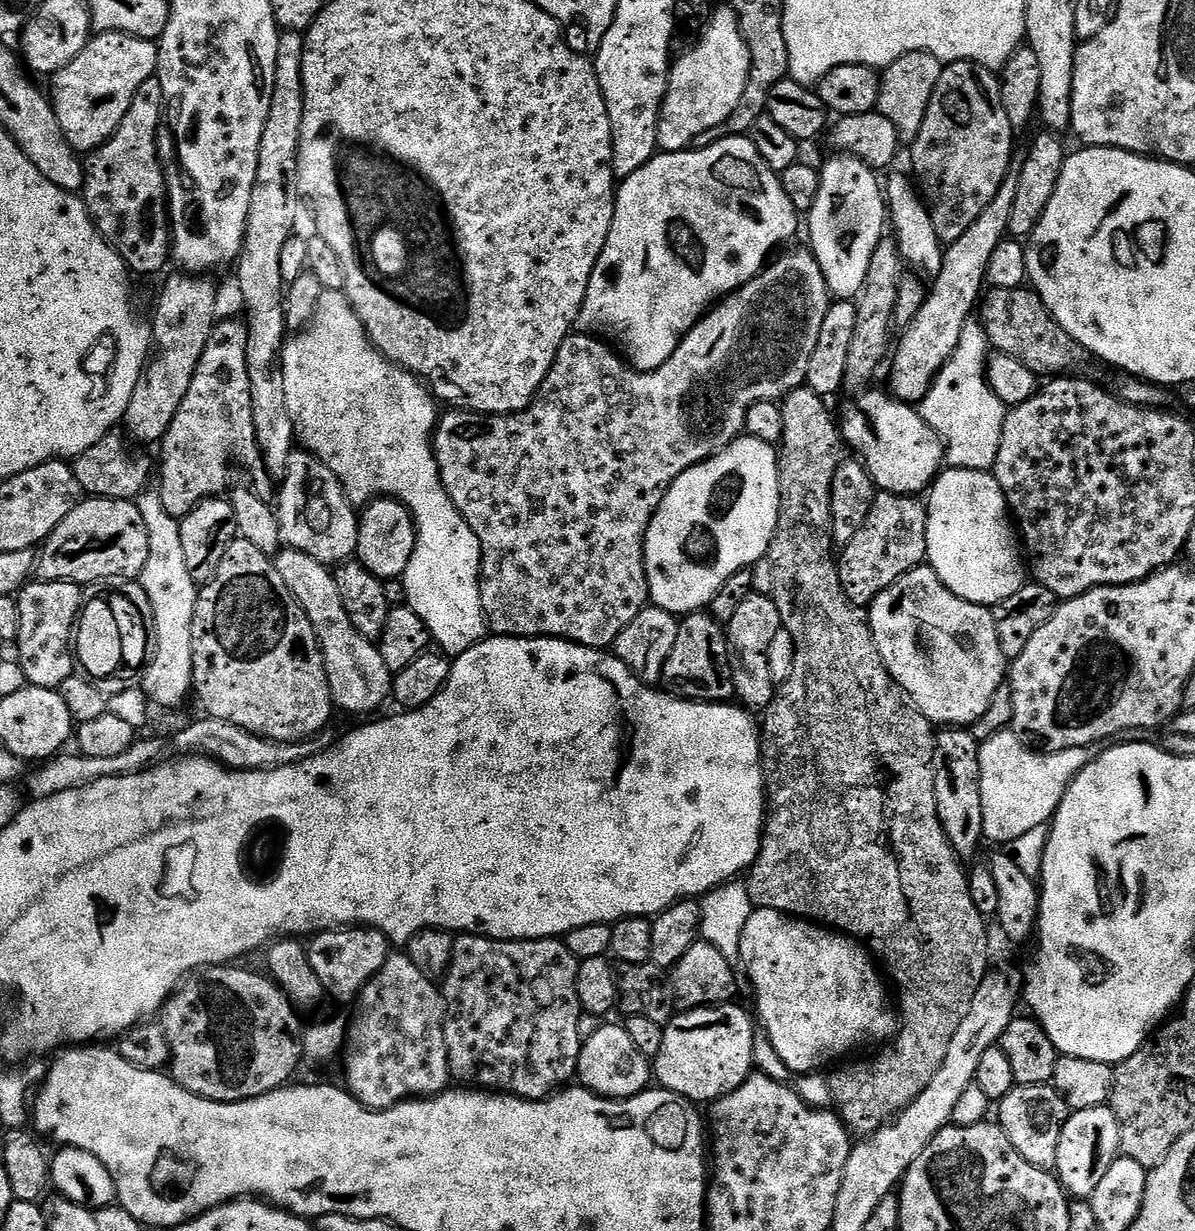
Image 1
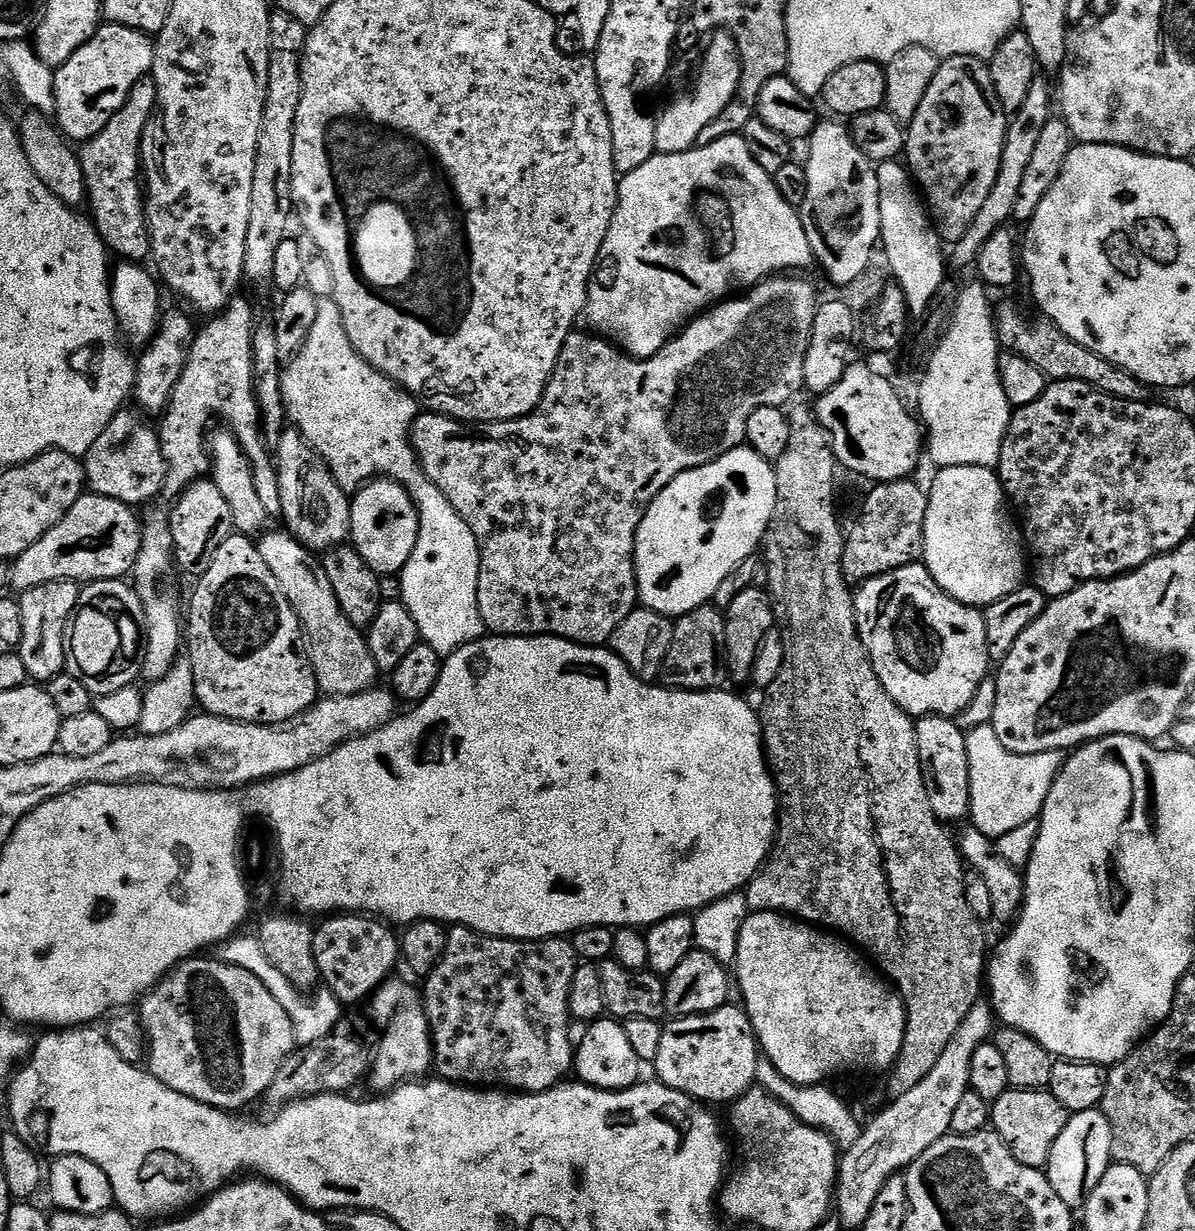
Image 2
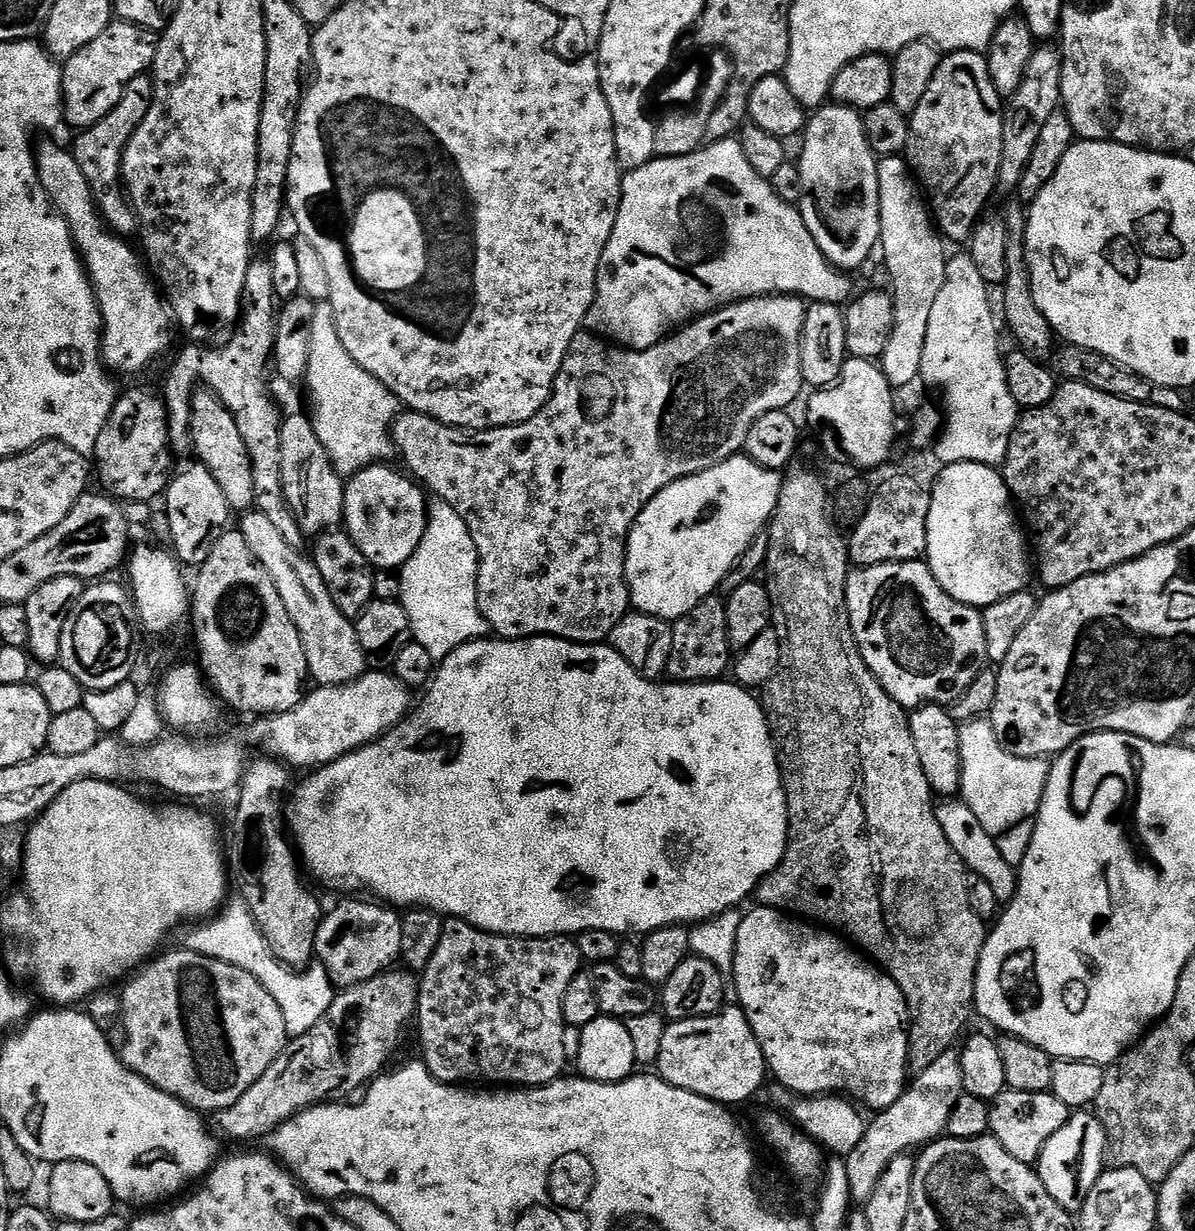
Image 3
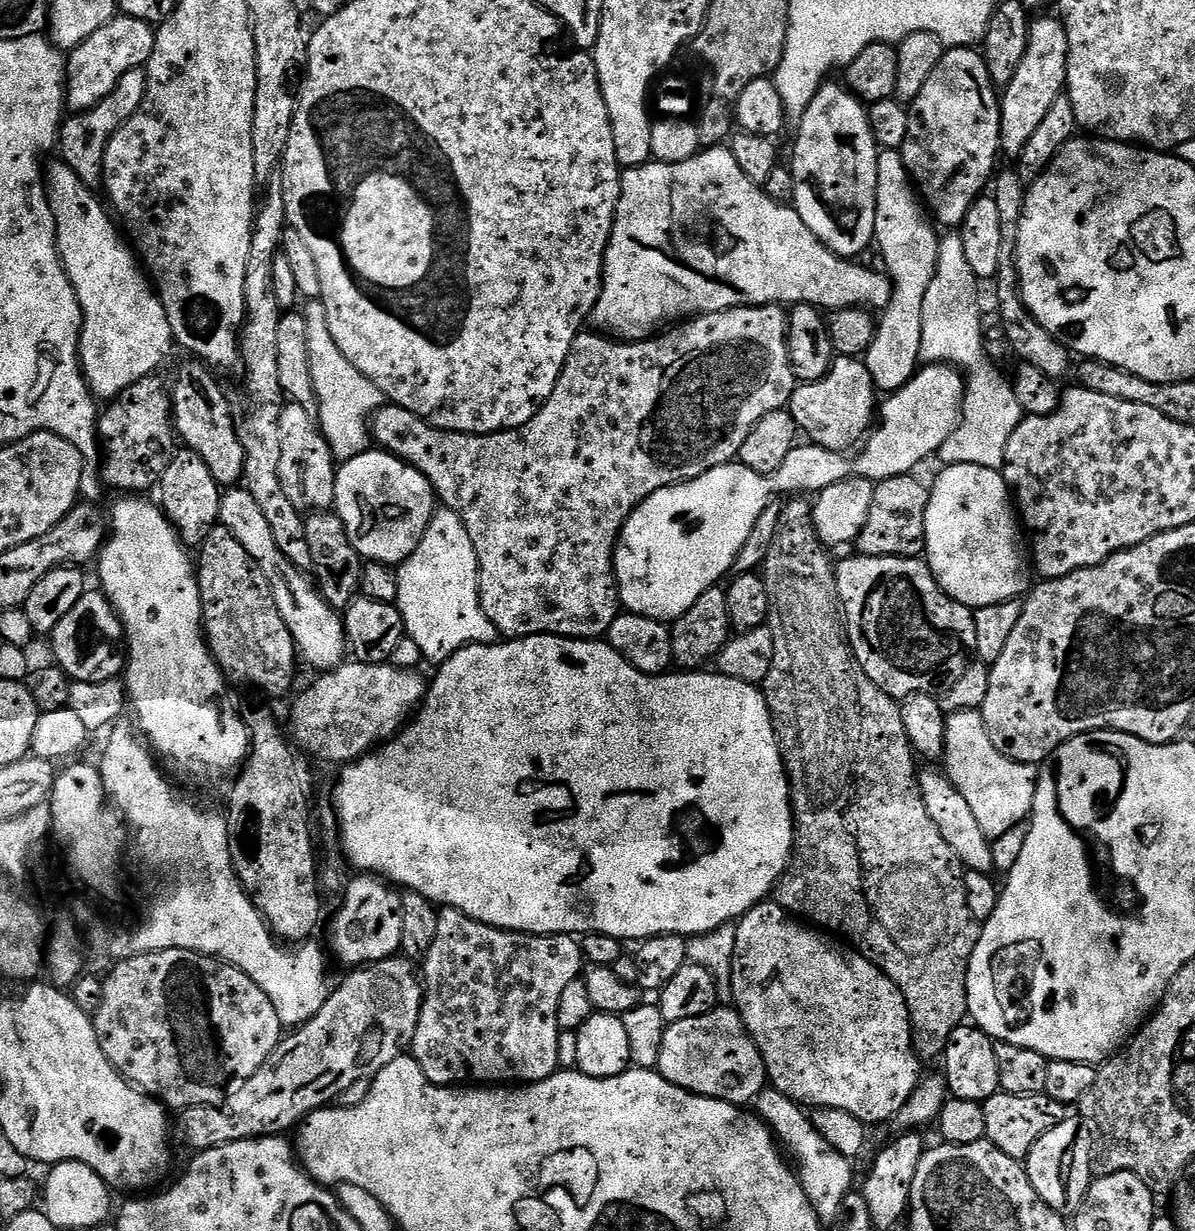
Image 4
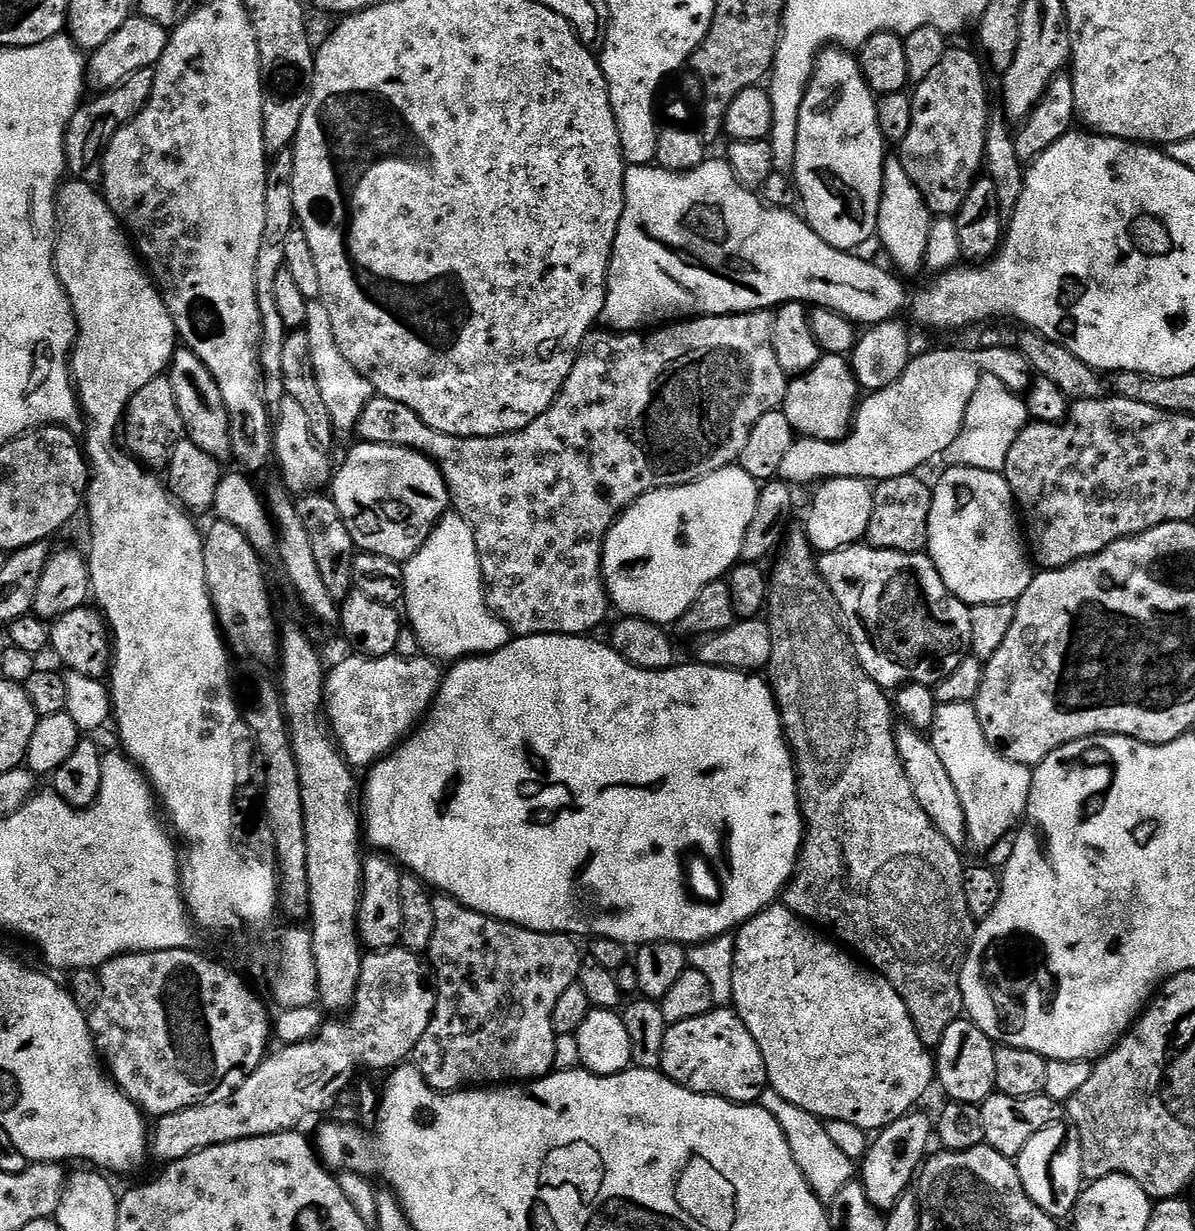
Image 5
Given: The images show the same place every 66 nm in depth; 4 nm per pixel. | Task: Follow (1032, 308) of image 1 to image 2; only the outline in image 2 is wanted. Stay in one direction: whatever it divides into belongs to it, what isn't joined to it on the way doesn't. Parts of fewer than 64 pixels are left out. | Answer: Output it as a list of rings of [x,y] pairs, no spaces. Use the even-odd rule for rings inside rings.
[[[999,304],[994,308],[994,323],[996,336],[1000,340],[1001,349],[1018,354],[1026,358],[1026,362],[1034,362],[1038,370],[1047,376],[1049,381],[1054,380],[1077,380],[1094,386],[1099,392],[1110,394],[1119,400],[1139,400],[1141,402],[1149,399],[1149,385],[1134,378],[1126,370],[1111,364],[1106,358],[1086,350],[1086,346],[1078,346],[1056,324],[1047,318],[1039,318],[1032,324],[1032,320],[1016,304]]]

